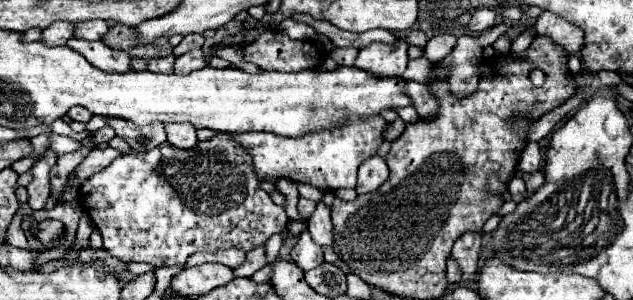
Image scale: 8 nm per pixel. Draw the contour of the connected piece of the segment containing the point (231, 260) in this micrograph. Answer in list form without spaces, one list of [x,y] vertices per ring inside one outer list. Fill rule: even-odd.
[[[226,248],[226,250],[218,250],[218,252],[196,252],[194,256],[188,258],[186,266],[196,266],[196,264],[204,264],[204,262],[220,262],[230,268],[236,268],[244,260],[246,260],[246,252],[242,252],[242,248]]]

